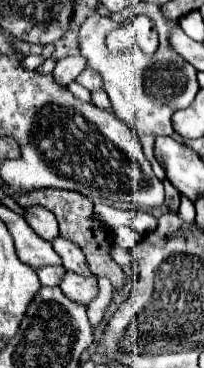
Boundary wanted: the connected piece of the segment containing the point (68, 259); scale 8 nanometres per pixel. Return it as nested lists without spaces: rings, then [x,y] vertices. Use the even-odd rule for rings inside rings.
[[[58,236],[52,242],[52,248],[62,258],[62,264],[64,264],[66,270],[70,270],[74,274],[80,274],[80,276],[90,276],[92,274],[88,264],[86,264],[86,258],[84,258],[82,250],[76,244],[72,244],[70,240],[64,240],[62,236]]]

